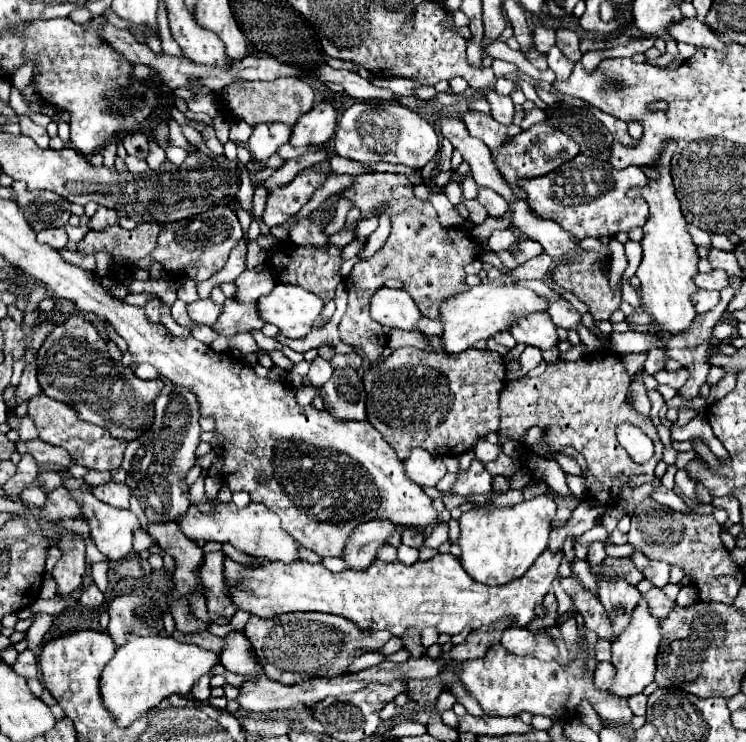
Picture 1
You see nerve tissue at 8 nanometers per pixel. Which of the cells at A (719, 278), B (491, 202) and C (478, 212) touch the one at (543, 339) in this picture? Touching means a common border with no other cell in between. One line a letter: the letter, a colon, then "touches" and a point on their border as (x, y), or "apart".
A: apart
B: apart
C: apart

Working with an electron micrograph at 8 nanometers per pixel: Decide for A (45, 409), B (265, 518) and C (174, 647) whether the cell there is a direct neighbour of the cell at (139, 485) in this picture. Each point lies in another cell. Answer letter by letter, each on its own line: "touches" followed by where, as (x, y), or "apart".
A: touches (123, 454)
B: touches (185, 513)
C: apart

